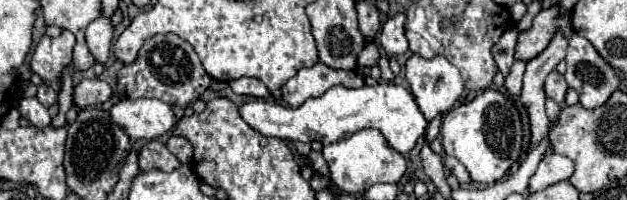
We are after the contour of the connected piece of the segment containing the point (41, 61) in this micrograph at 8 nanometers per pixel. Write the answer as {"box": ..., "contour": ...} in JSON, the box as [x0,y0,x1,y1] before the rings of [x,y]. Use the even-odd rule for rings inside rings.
{"box":[31,31,75,83],"contour":[[[63,31],[57,39],[43,35],[33,51],[31,69],[37,73],[45,83],[53,83],[61,77],[63,65],[71,63],[71,49],[75,45],[75,37],[69,31]]]}

